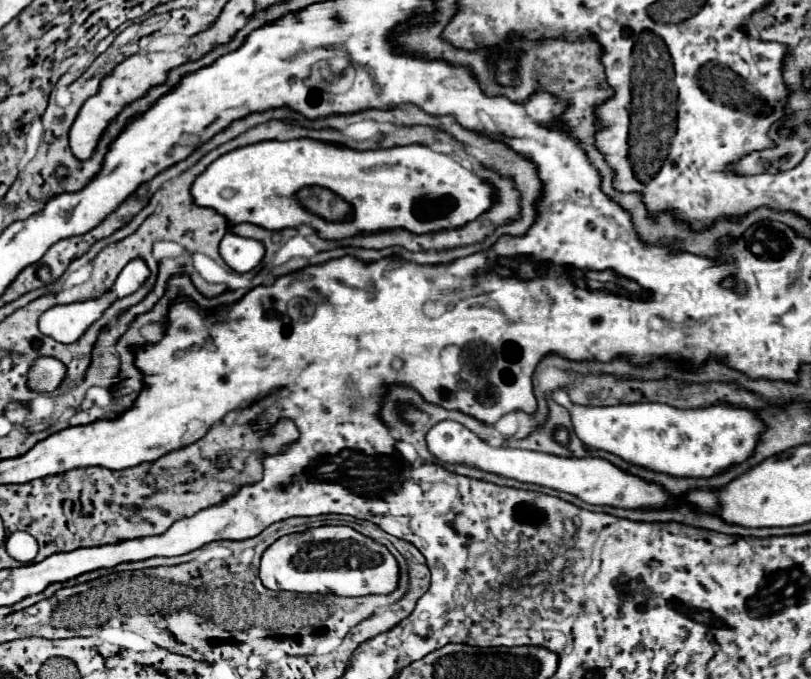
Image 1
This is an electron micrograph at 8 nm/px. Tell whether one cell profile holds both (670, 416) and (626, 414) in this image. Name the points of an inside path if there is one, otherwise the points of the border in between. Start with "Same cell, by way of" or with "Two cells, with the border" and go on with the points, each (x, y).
Same cell, by way of (649, 416)

